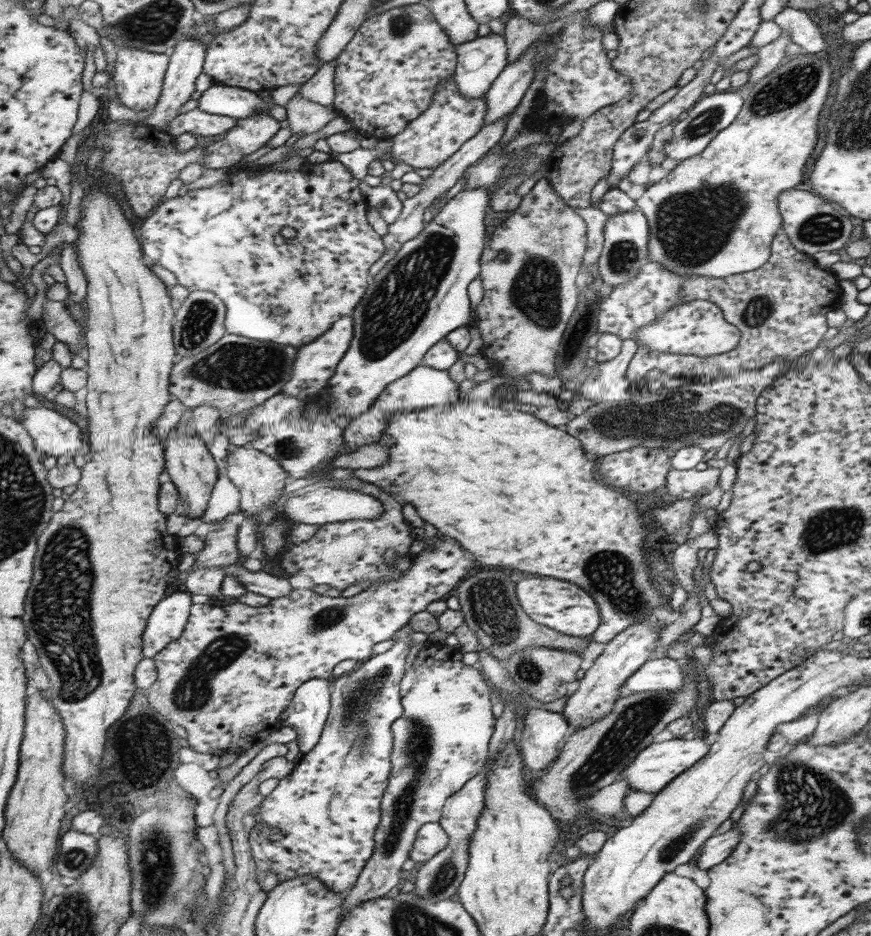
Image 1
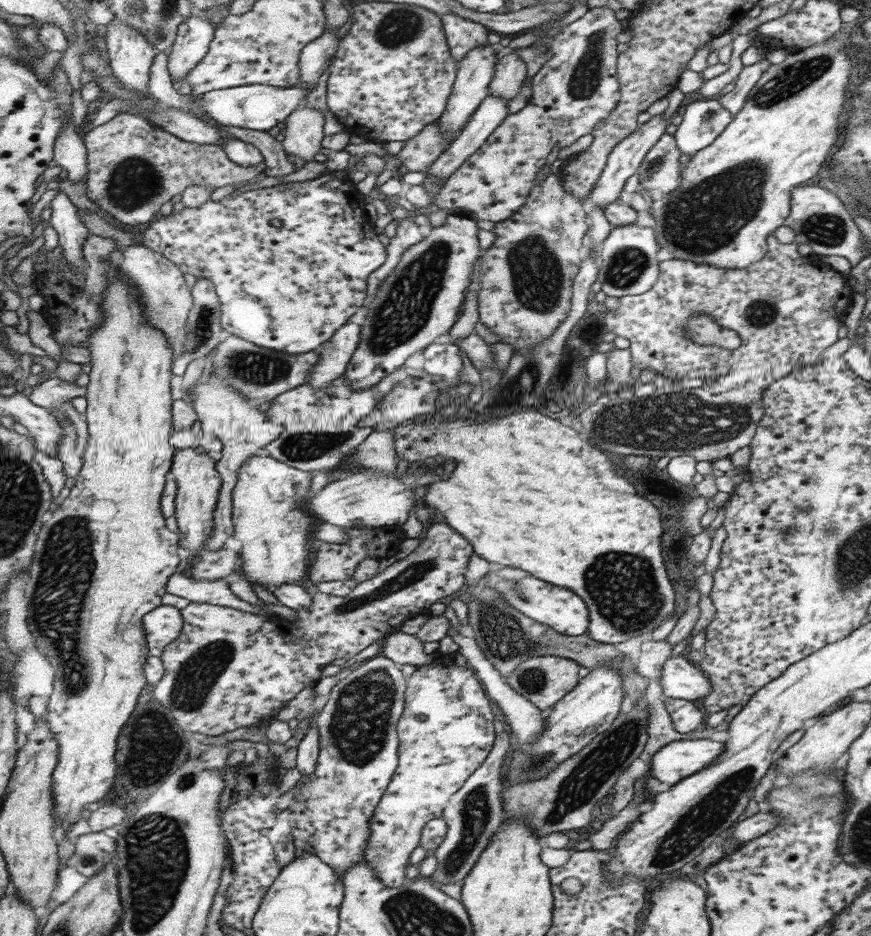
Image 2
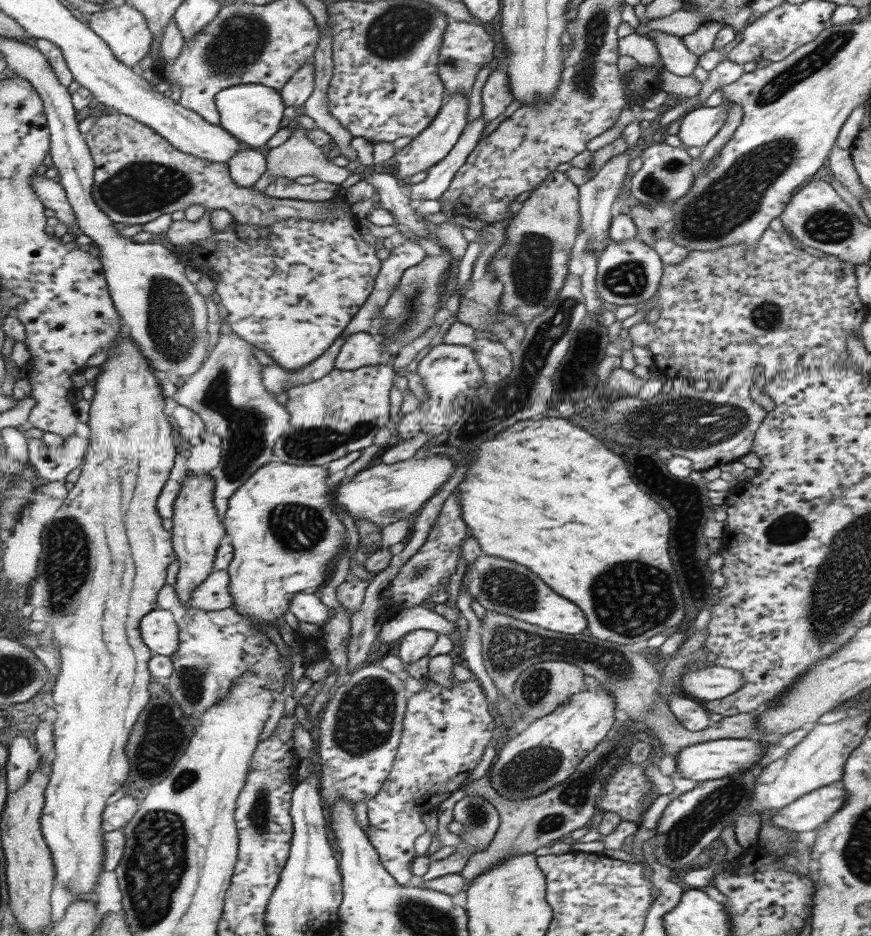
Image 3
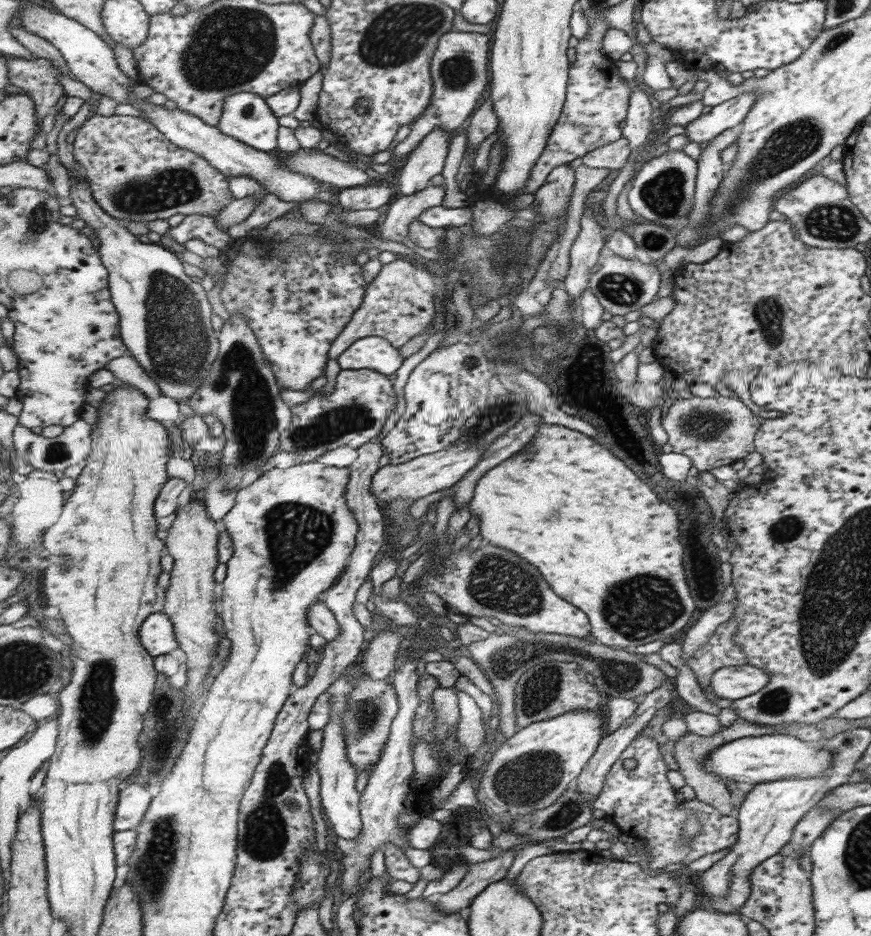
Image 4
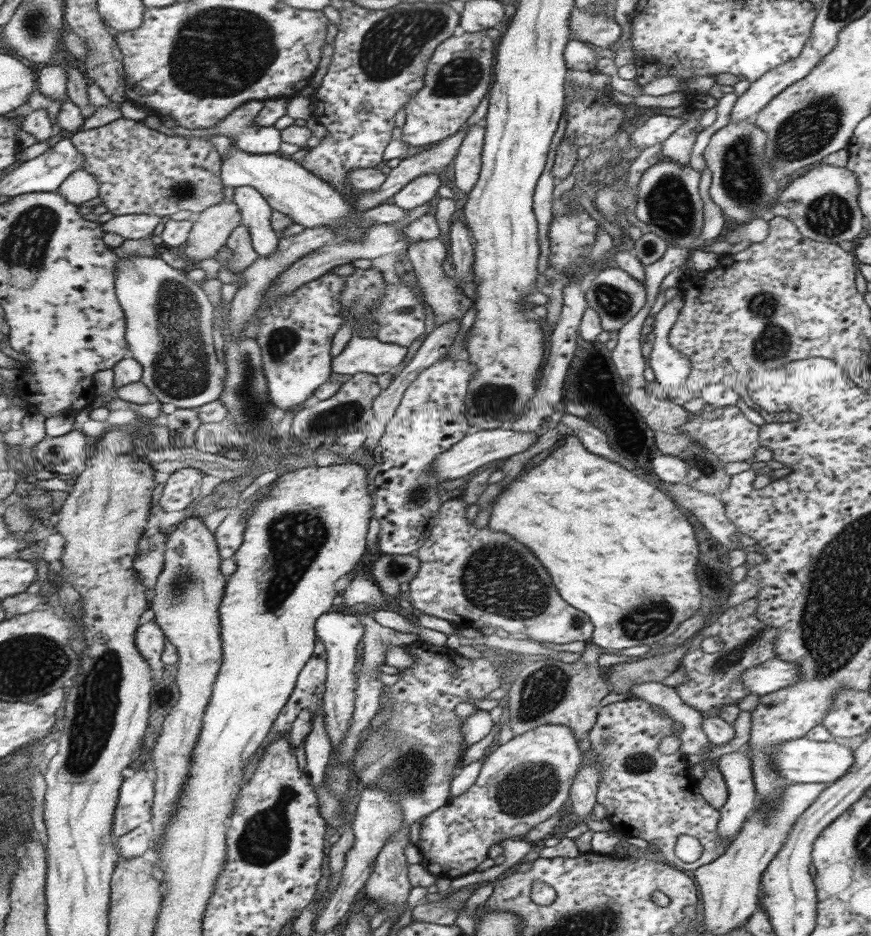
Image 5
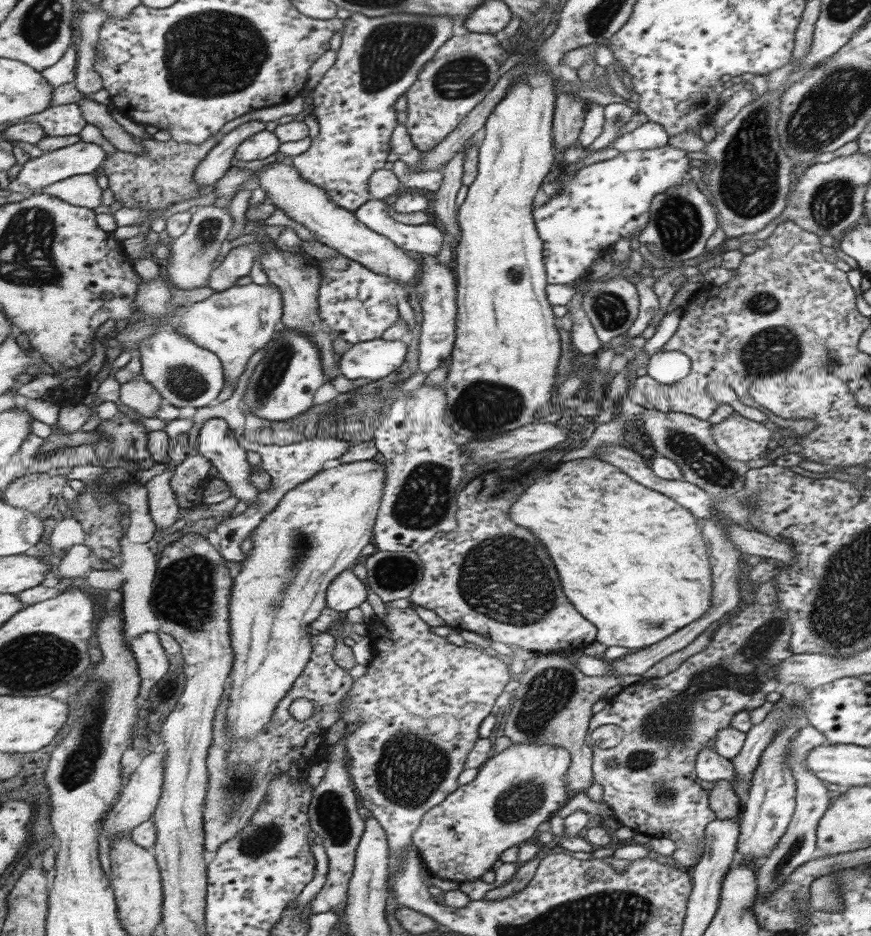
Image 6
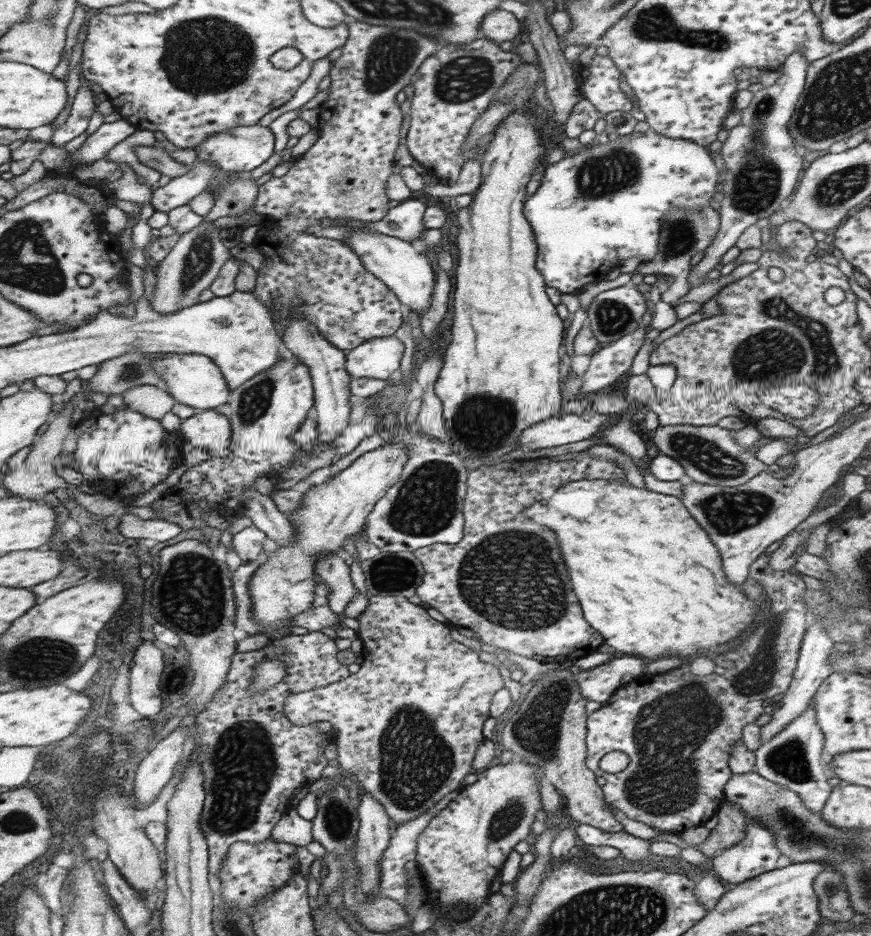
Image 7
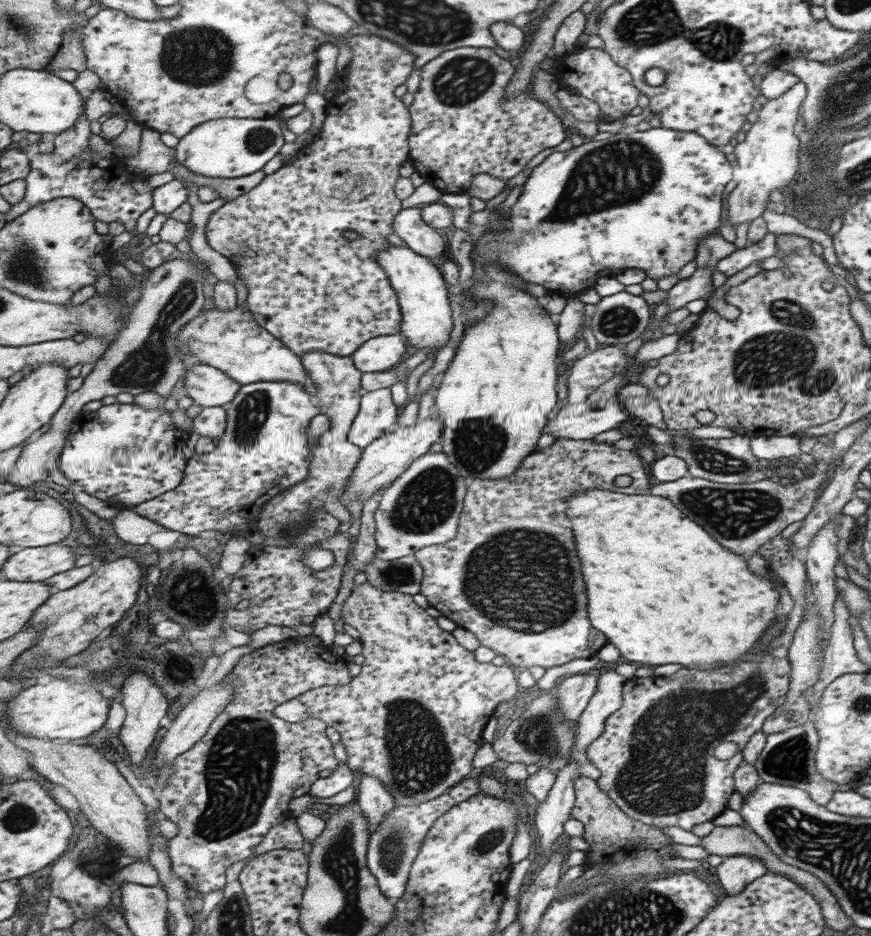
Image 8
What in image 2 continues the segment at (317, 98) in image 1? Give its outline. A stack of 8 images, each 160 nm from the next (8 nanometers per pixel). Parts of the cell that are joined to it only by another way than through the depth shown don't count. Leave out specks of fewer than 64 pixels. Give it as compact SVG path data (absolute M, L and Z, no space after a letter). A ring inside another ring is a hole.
M161 51L154 60L153 68L151 69L151 78L149 81L150 86L150 94L155 98L155 100L159 100L163 102L165 105L169 107L175 107L183 110L189 111L189 107L191 107L191 96L183 96L183 94L179 94L177 92L177 84L171 80L170 73L167 72L169 68L168 63L168 55L165 52ZM263 84L235 86L230 89L217 89L206 94L199 107L217 123L227 126L247 127L248 129L267 131L279 122L287 120L300 105L304 105L305 98L311 94L311 89L305 85L295 85L291 88L279 88Z

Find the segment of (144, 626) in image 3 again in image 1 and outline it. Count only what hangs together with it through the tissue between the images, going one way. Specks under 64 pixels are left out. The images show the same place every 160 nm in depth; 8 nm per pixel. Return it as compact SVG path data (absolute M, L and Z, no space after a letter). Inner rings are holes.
M177 591L165 597L151 612L143 632L143 656L155 658L171 641L177 640L190 619L193 596Z

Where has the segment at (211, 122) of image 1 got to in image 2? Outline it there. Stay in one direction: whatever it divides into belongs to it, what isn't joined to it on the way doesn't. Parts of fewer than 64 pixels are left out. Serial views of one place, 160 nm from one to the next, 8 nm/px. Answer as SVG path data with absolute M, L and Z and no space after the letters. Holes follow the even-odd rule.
M216 124L220 129L229 132L231 138L238 138L245 142L250 142L262 150L266 161L265 173L267 176L287 176L295 172L295 166L289 162L288 152L284 149L284 144L274 138L273 134L267 131L248 129L247 127L227 126Z

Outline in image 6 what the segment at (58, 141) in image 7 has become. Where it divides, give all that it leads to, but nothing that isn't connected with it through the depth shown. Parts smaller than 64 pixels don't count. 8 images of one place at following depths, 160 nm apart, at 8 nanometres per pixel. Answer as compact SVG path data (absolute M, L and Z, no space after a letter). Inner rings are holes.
M78 103L51 106L39 114L25 116L25 118L13 120L13 122L5 122L5 126L10 127L24 122L42 124L49 137L77 135L88 123L86 116L83 115L83 109Z

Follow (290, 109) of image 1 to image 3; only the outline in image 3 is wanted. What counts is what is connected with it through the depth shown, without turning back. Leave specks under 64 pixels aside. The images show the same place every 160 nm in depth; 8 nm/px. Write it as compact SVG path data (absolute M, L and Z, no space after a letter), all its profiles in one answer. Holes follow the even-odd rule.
M300 125L298 129L292 132L292 135L282 145L279 145L269 150L268 169L262 176L261 180L258 180L253 188L260 190L262 193L266 192L268 184L277 177L289 177L299 178L299 176L315 176L319 181L329 182L331 184L343 184L349 176L356 169L353 166L341 167L337 164L333 164L330 158L323 154L323 148L317 146L310 138L307 128L303 128Z

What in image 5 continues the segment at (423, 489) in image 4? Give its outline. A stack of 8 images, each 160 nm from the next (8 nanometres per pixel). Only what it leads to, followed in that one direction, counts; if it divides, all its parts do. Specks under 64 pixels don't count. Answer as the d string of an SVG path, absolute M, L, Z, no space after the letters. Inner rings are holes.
M513 429L473 430L435 461L433 474L439 477L441 483L469 475L479 466L496 460L506 460L510 456L525 451L536 442L538 436L535 433L535 430L534 432L519 432Z

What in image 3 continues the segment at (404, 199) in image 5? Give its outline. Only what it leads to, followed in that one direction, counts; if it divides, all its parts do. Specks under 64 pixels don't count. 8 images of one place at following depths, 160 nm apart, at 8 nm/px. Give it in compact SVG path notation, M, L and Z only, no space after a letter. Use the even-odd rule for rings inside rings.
M453 93L443 104L443 109L438 117L419 136L416 136L407 145L395 152L393 158L398 160L397 178L408 187L410 178L420 172L427 172L435 164L441 162L444 156L456 143L458 136L462 133L467 120L468 98L463 93Z

